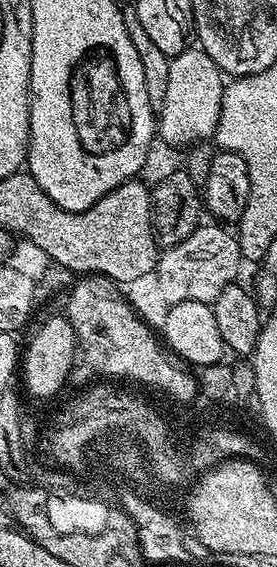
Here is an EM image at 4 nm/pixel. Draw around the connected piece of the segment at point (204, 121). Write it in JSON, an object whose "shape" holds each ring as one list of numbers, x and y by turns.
{"shape":[[189,49,171,56,166,97,158,109,158,135,176,147,187,148,199,140,211,140,220,120,226,76,203,49]]}

